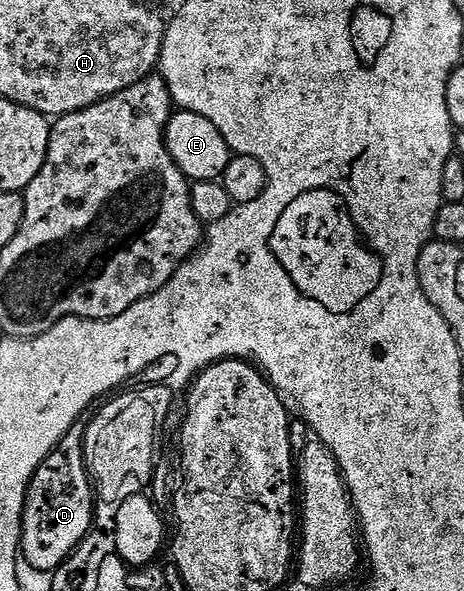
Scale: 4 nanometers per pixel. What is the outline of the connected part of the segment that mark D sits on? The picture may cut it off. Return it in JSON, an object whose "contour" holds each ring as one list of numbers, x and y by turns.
{"contour":[[81,413,68,431,71,437,64,436,51,455,36,469,29,484,24,505,27,508,27,523,24,523,23,534,27,557,31,557,35,567,47,569,59,563,85,531,85,515,90,510,85,506,85,478,89,472,81,433,85,433,93,417,94,413]]}

